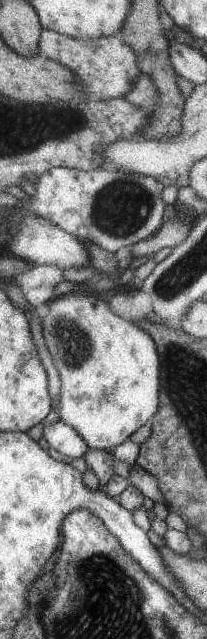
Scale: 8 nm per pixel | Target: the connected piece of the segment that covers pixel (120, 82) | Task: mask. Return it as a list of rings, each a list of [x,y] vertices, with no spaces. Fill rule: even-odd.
[[[43,29],[38,41],[38,51],[42,57],[67,66],[82,81],[82,88],[89,98],[123,98],[134,88],[141,76],[135,49],[123,41],[119,34],[101,36],[97,40],[78,40]]]

